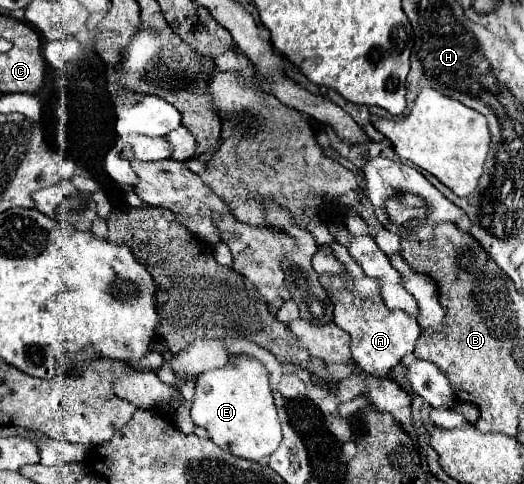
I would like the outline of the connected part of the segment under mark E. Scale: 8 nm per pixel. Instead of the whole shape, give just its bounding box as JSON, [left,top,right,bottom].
[192,356,282,462]

